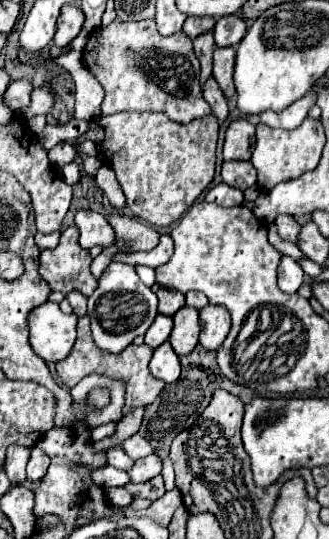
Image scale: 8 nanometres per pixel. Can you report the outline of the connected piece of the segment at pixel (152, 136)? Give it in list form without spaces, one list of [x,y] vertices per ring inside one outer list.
[[[115,113],[109,117],[97,117],[91,121],[91,131],[87,131],[79,141],[91,139],[99,145],[99,149],[109,155],[111,167],[117,173],[117,181],[127,193],[127,209],[151,223],[151,225],[171,225],[175,223],[203,193],[203,189],[213,181],[216,165],[216,147],[219,135],[219,124],[213,115],[203,119],[195,119],[187,125],[177,123],[161,113]]]

